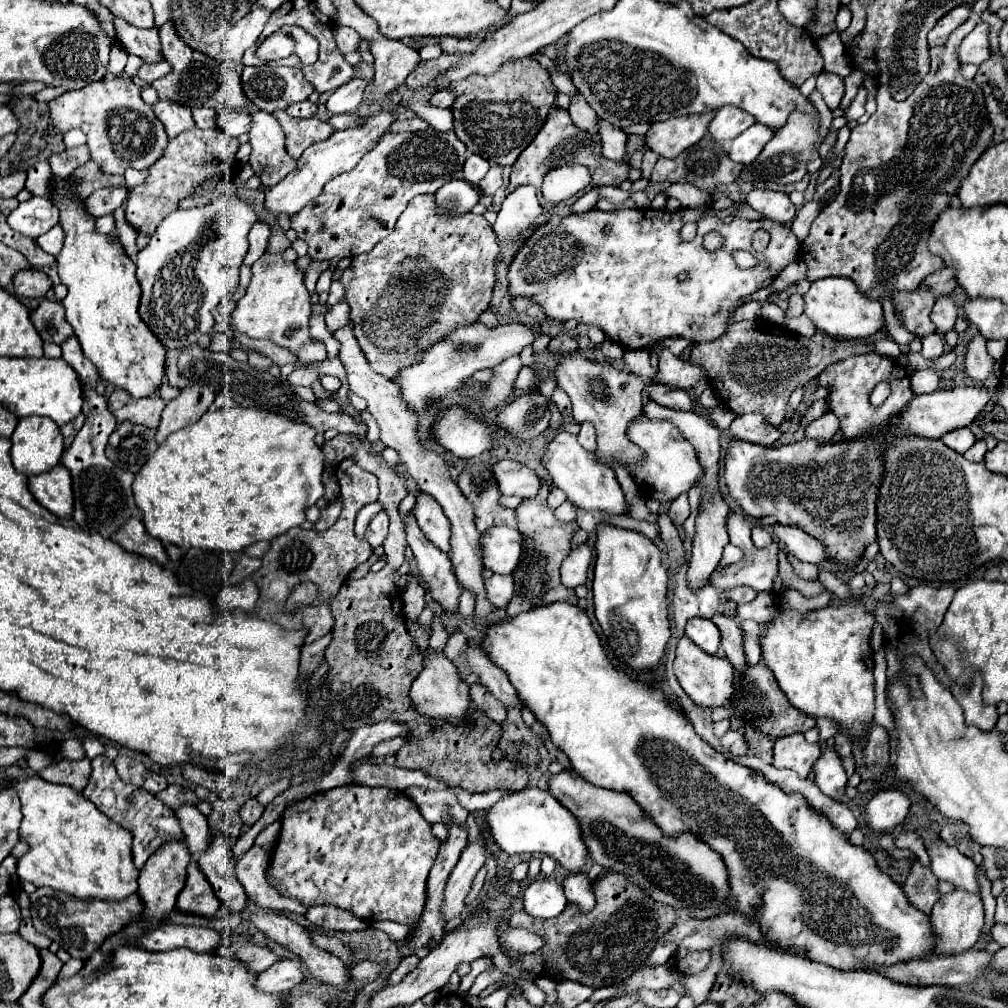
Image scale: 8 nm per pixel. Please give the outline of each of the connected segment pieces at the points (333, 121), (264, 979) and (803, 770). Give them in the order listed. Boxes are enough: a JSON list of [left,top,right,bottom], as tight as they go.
[[330,113,358,129],[256,959,304,995],[772,733,820,779]]

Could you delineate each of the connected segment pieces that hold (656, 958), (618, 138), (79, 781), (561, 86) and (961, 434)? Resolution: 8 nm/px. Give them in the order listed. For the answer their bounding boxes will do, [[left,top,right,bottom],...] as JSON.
[[646,943,674,965],[600,121,626,161],[38,759,90,791],[552,69,576,99],[942,427,974,453]]

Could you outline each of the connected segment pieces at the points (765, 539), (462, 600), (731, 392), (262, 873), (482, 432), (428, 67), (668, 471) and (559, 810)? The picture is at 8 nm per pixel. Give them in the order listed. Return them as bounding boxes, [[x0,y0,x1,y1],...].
[[752,525,772,547],[459,588,475,617],[690,319,870,427],[236,845,308,915],[434,407,490,459],[406,55,460,89],[628,415,704,503],[486,787,588,873]]

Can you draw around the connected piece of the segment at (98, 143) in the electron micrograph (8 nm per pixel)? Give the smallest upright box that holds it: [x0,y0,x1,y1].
[50,77,168,175]

